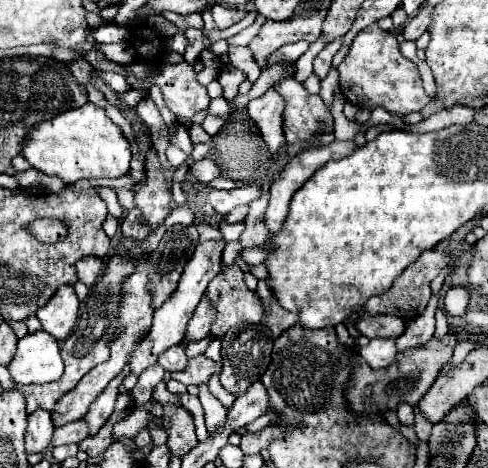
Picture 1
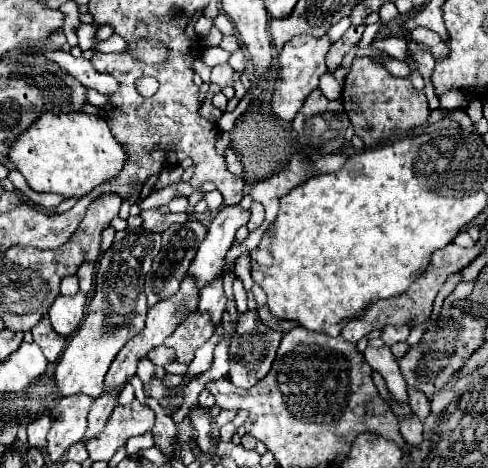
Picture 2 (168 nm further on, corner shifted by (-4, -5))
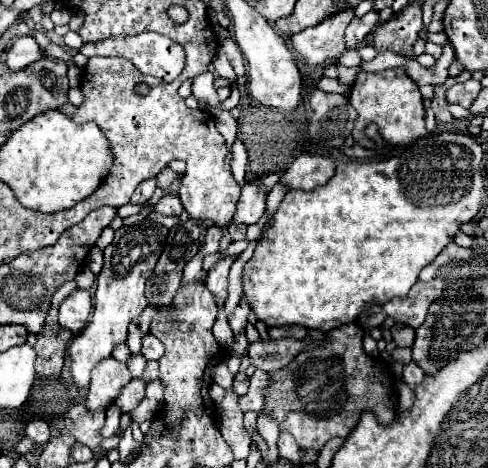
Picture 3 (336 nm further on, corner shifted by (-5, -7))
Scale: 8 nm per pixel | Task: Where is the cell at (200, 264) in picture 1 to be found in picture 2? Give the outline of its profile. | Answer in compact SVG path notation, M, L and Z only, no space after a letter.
M223 207L211 221L205 241L199 245L197 257L189 267L189 273L197 277L197 285L203 287L211 277L223 271L225 253L233 245L235 233L251 217L251 211L241 207Z

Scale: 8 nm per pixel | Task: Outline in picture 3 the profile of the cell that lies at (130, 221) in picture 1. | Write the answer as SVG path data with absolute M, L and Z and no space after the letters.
M164 195L164 197L158 201L158 205L154 207L154 211L162 213L162 215L180 215L180 213L184 211L184 207L182 207L182 203L180 203L178 197L174 197L174 195Z

